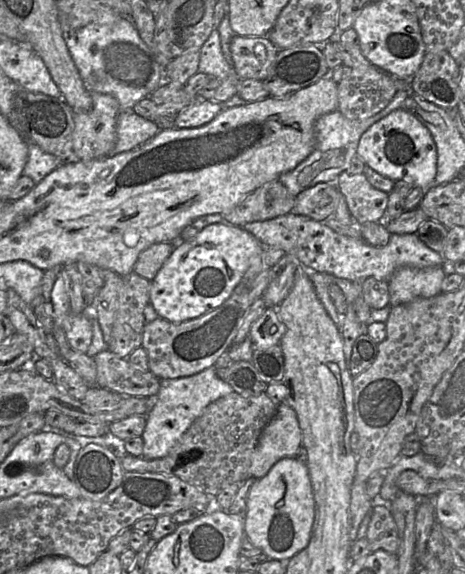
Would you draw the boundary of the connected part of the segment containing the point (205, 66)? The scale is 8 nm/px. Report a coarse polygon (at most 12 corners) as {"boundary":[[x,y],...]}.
{"boundary":[[215,29],[200,49],[198,72],[227,78],[226,61]]}

